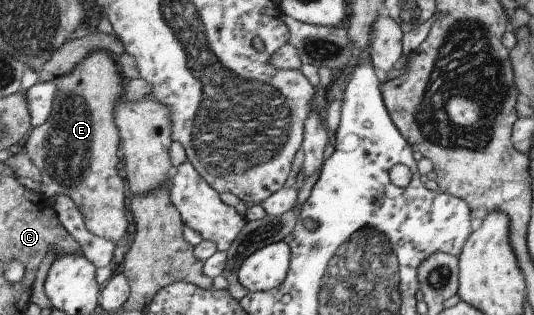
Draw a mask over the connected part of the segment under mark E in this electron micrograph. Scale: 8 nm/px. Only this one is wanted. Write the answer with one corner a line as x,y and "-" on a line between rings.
94,49
80,63
76,63
76,67
55,79
58,91
50,103
50,115
42,125
31,127
21,142
21,148
40,173
40,192
47,198
55,195
68,197
82,216
84,227
92,235
114,242
123,237
128,222
124,209
124,183
116,169
120,151
118,129
114,125
114,103
124,95
123,77
110,54
110,51
104,49

